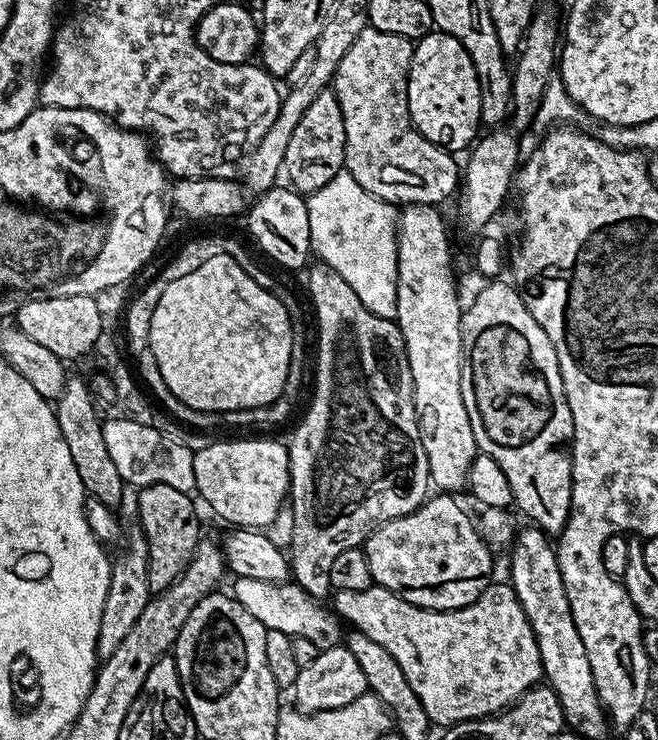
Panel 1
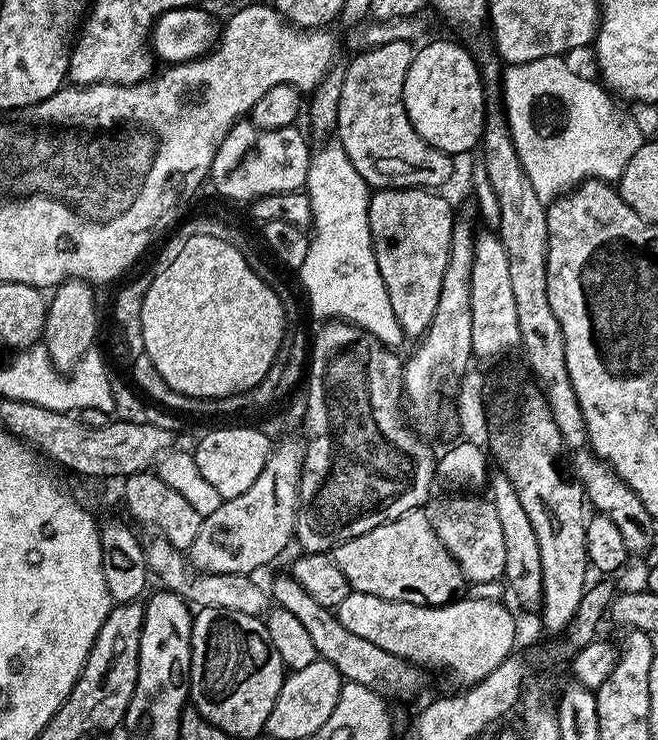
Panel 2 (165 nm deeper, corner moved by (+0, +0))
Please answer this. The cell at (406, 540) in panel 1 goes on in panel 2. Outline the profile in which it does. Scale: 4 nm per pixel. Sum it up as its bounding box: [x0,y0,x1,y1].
[334,510,466,608]

